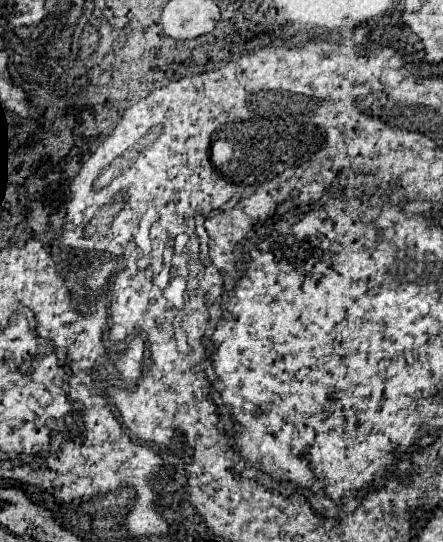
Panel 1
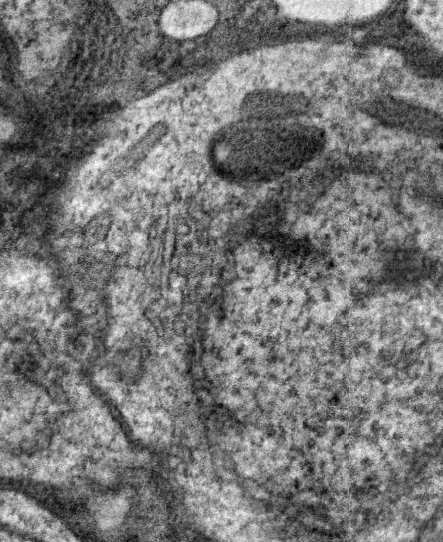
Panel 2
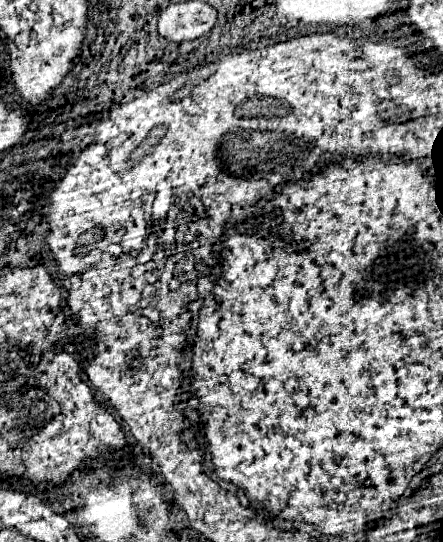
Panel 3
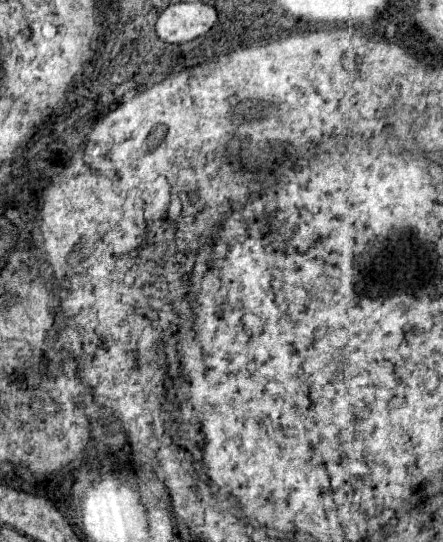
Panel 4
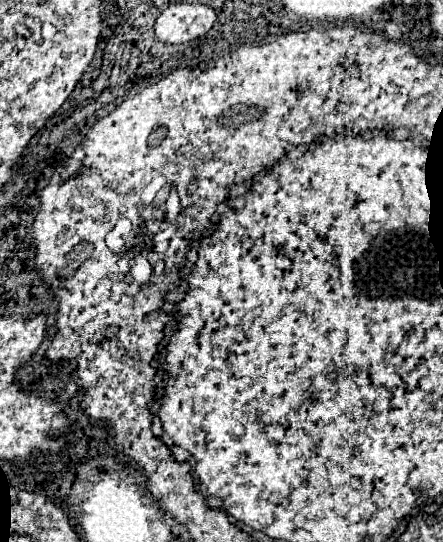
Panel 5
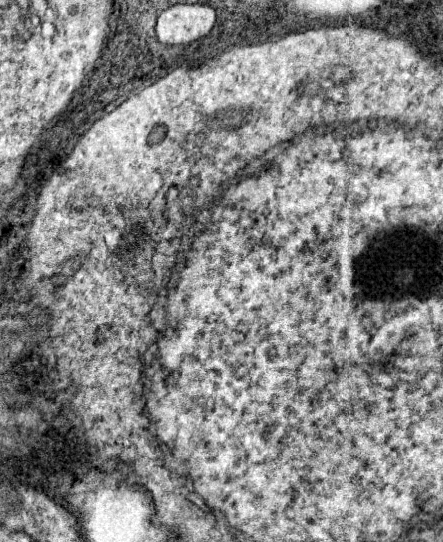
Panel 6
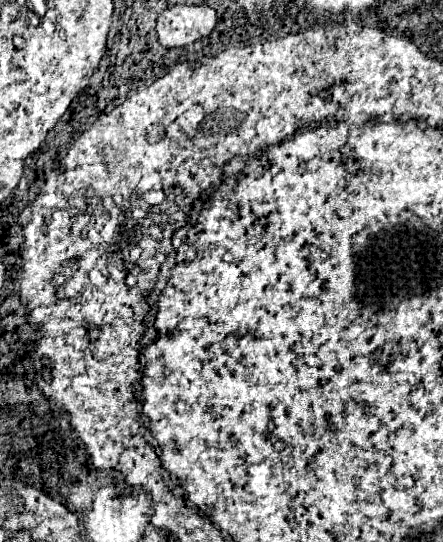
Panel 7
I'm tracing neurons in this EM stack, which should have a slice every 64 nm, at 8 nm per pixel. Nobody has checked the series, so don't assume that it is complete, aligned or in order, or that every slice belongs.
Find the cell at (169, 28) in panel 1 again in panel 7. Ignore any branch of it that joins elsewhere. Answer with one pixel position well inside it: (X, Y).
(181, 26)

